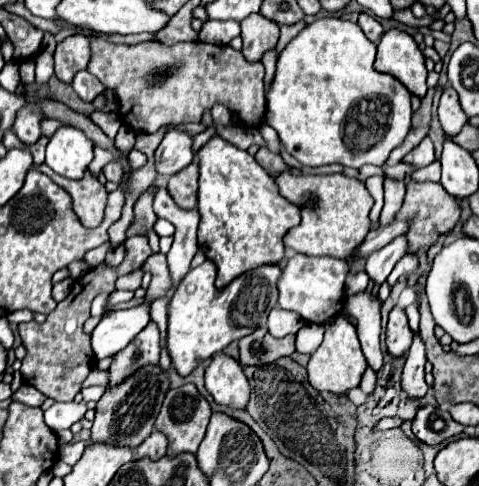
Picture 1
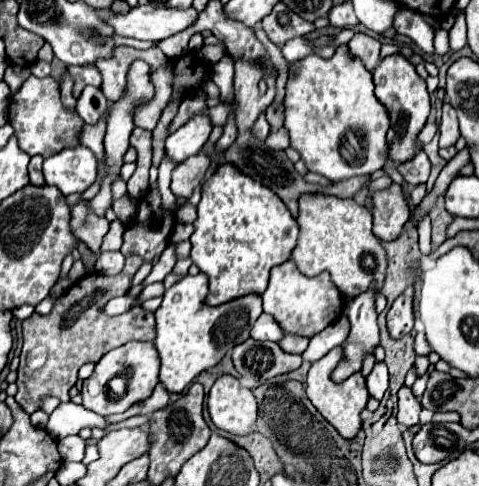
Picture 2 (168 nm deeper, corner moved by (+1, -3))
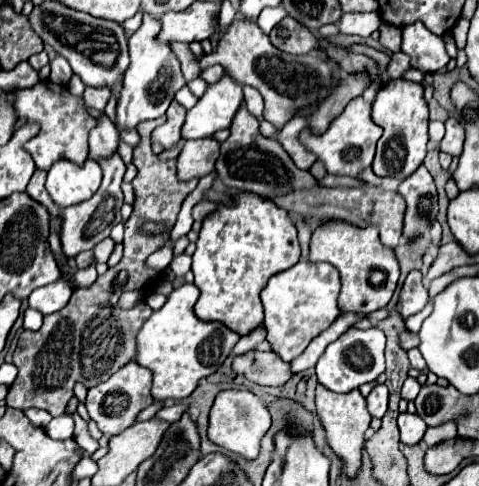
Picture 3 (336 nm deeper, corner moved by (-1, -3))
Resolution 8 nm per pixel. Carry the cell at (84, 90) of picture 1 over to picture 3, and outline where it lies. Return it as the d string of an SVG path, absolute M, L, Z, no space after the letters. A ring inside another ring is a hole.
M103 113L101 117L97 117L97 125L89 133L89 157L97 161L99 157L111 155L115 151L117 143L119 143L119 137L115 131L115 125Z

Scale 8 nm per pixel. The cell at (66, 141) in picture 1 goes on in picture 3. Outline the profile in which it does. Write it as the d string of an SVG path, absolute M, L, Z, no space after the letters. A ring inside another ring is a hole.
M59 159L47 173L47 191L59 207L69 207L89 199L101 183L101 167L87 159L83 165Z

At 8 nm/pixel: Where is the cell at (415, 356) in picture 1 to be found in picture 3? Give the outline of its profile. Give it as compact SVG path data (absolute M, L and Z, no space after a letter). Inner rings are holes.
M401 413L399 415L399 431L401 431L401 441L407 443L407 445L415 445L421 441L427 425L423 423L423 419L417 417L417 413Z

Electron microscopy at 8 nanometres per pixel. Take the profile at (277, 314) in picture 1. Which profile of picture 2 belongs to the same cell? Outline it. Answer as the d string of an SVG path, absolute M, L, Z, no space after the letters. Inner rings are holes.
M263 313L257 321L255 321L255 325L251 327L251 339L257 339L257 341L279 341L283 337L283 331L281 331L281 327L277 325L277 321L271 317L271 315L267 315L267 313Z

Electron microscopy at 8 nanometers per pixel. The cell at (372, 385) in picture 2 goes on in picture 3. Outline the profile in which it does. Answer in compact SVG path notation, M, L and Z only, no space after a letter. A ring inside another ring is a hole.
M377 383L377 387L367 395L367 409L373 417L383 417L387 411L387 385Z

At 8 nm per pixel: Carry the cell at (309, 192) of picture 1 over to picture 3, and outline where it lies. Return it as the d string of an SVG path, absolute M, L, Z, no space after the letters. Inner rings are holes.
M335 221L323 223L323 227L317 227L311 235L309 261L315 261L315 263L329 261L339 269L341 273L339 309L341 311L373 313L377 309L383 309L393 297L397 279L399 279L397 257L393 249L383 247L383 243L379 243L377 227L351 227L351 223L335 223ZM373 269L381 269L385 273L385 281L379 287L371 285L369 281L369 275Z

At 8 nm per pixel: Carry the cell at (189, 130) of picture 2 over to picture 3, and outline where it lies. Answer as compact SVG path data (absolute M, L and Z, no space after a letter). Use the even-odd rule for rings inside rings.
M229 75L215 85L209 85L197 105L187 111L187 119L181 127L181 139L203 139L211 137L215 131L229 129L241 101L243 89Z

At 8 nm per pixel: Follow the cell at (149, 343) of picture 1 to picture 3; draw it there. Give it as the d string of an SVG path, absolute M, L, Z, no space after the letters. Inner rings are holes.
M125 363L107 383L99 383L99 387L91 387L85 399L89 417L97 421L99 429L105 435L117 435L119 431L127 429L129 425L135 423L135 417L141 409L149 407L153 403L151 399L151 371L145 367L139 367L139 363Z

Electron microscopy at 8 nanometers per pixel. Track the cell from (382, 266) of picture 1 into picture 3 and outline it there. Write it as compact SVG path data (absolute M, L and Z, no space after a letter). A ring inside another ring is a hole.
M351 327L347 333L343 333L337 341L329 343L323 357L317 361L317 379L335 393L347 393L351 389L357 389L359 385L367 381L375 381L379 373L385 371L385 333L377 327L371 329L357 329Z

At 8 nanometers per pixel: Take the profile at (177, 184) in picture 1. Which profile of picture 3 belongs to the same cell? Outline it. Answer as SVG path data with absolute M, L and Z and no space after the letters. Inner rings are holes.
M213 137L187 141L177 157L177 175L183 181L201 179L215 171L215 161L219 157L219 143Z

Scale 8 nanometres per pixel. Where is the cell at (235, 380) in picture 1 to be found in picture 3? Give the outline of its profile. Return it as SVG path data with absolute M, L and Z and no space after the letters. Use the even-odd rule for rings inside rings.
M225 389L221 391L209 413L209 429L207 435L213 443L225 447L231 453L239 453L247 459L255 459L259 453L259 441L271 427L271 415L267 407L251 393L243 389Z

